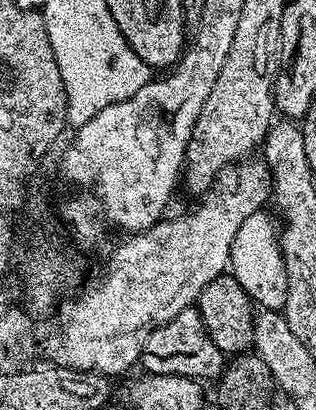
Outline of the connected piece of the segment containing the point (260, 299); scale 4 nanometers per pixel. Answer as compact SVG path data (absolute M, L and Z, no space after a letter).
M263 210L255 211L242 221L242 229L238 229L238 237L234 237L230 271L253 304L264 309L280 309L288 296L288 274L284 268L284 254L280 252L278 223L264 214Z

